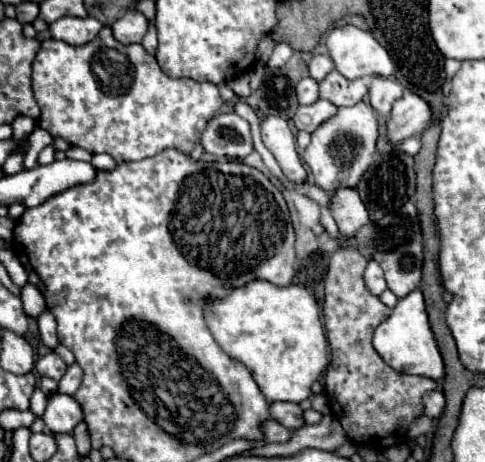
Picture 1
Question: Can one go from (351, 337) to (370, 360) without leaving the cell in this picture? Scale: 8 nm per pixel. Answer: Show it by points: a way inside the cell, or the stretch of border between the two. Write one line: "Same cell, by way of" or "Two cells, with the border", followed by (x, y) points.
Same cell, by way of (352, 355)

